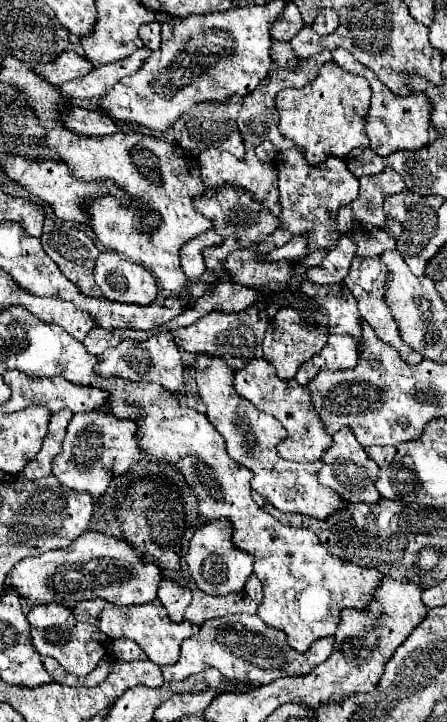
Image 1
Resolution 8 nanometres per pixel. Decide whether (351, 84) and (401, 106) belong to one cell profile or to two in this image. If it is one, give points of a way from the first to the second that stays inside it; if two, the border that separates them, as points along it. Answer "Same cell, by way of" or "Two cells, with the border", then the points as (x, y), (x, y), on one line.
Two cells, with the border (336, 62), (346, 72), (360, 75), (362, 78), (365, 77), (370, 83), (372, 95), (369, 112), (364, 120)

